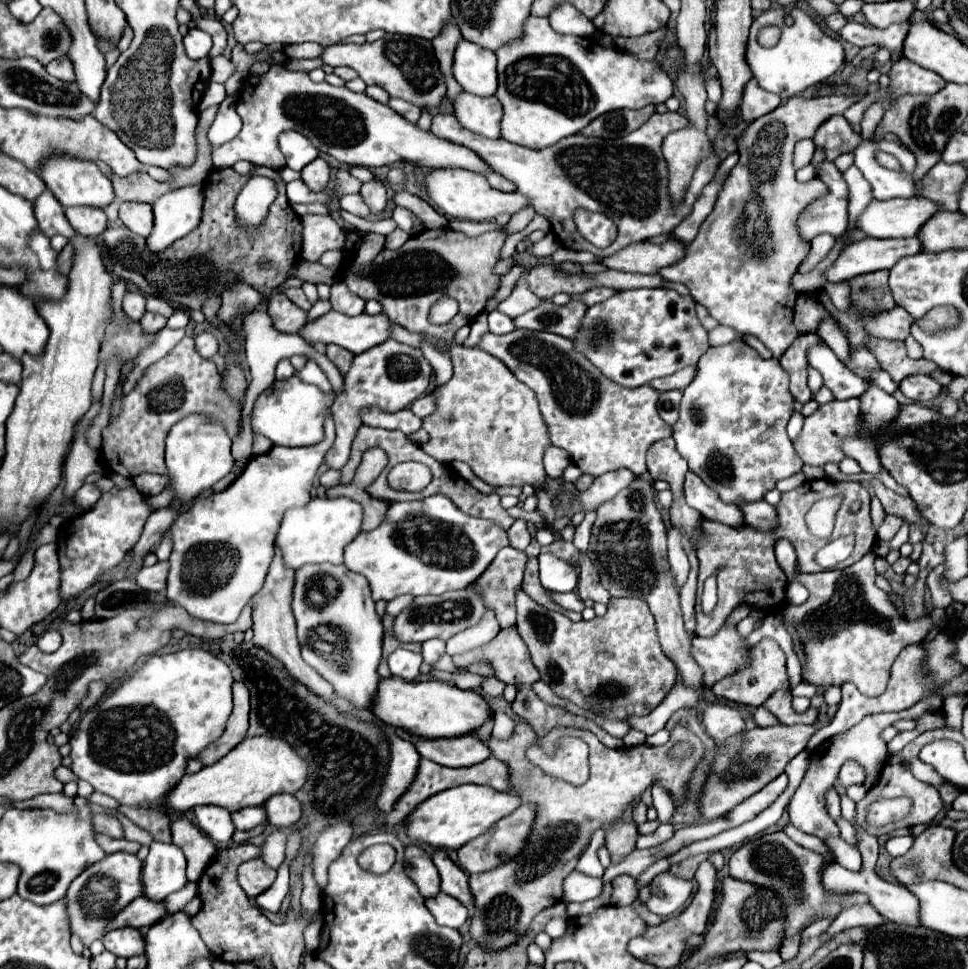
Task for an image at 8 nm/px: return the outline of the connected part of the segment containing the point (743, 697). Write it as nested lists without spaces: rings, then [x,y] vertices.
[[[761,640],[757,646],[753,646],[753,656],[751,656],[751,666],[743,670],[739,676],[729,676],[727,680],[717,682],[711,692],[717,698],[725,698],[729,702],[737,704],[747,704],[747,706],[761,706],[775,690],[787,688],[787,670],[785,670],[785,654],[779,648],[775,640]]]

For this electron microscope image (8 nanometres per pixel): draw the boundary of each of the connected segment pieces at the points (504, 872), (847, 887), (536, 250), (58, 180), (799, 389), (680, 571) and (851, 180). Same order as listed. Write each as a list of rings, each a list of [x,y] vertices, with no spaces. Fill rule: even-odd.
[[[525,722],[517,724],[509,740],[487,740],[489,750],[497,760],[507,764],[509,768],[509,792],[519,796],[523,802],[531,802],[535,806],[535,820],[531,826],[531,834],[527,838],[527,846],[521,850],[517,858],[503,862],[501,866],[469,876],[469,886],[475,896],[475,912],[471,920],[471,936],[477,944],[487,944],[489,948],[503,948],[513,944],[531,924],[535,914],[553,906],[563,896],[563,880],[575,870],[579,854],[589,846],[591,834],[597,828],[609,826],[621,818],[623,810],[631,806],[645,788],[653,782],[661,782],[675,802],[683,800],[685,784],[703,756],[701,740],[685,726],[677,726],[673,730],[673,742],[665,746],[633,746],[625,750],[611,750],[603,746],[593,732],[577,730],[577,728],[553,728],[545,738],[537,738],[533,728]],[[565,736],[577,736],[589,744],[589,780],[581,786],[567,784],[563,780],[555,780],[547,776],[539,766],[535,766],[527,756],[527,748],[539,744],[543,752],[553,752],[557,742]],[[687,742],[691,744],[691,754],[677,760],[669,754],[673,744]]]
[[[857,828],[857,836],[859,836],[859,852],[862,856],[862,868],[859,874],[843,868],[841,864],[829,864],[825,874],[823,874],[823,888],[829,892],[829,894],[865,894],[869,898],[869,904],[885,918],[885,920],[891,920],[891,922],[897,922],[897,924],[909,924],[909,926],[919,926],[919,920],[915,916],[915,908],[917,908],[917,902],[915,902],[915,896],[911,896],[907,892],[905,886],[901,884],[891,884],[883,878],[879,878],[873,870],[873,858],[877,858],[877,852],[879,852],[879,844],[877,844],[877,838],[875,836],[869,836],[867,832],[859,832]]]
[[[549,232],[541,242],[533,244],[527,252],[531,252],[531,254],[533,254],[533,256],[537,256],[537,258],[543,258],[543,256],[551,256],[559,246],[561,246],[561,244],[559,244],[559,242],[557,242],[557,238],[553,236],[553,232]]]
[[[51,160],[47,168],[41,172],[43,182],[47,188],[55,194],[55,198],[65,206],[93,206],[93,208],[107,208],[107,204],[113,202],[113,186],[109,178],[97,168],[95,162],[83,162],[83,160]]]
[[[803,334],[799,336],[787,350],[785,354],[781,356],[781,368],[789,374],[791,378],[791,384],[789,384],[789,390],[793,394],[795,400],[799,400],[801,404],[809,402],[811,400],[811,390],[807,386],[807,348],[815,342],[819,342],[821,338],[815,336],[815,334]]]
[[[671,528],[669,530],[669,566],[671,566],[671,574],[677,590],[681,590],[681,586],[687,582],[687,574],[689,574],[689,562],[685,552],[681,550],[681,540],[683,540],[683,532],[679,528]]]
[[[855,166],[845,170],[843,178],[845,178],[847,186],[849,186],[849,218],[855,220],[855,216],[859,216],[859,212],[863,212],[863,208],[873,198],[871,196],[871,186],[867,184],[863,174]]]

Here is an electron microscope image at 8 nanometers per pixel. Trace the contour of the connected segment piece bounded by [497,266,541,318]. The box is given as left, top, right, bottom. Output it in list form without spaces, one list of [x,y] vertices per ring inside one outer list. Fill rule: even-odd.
[[[529,266],[525,268],[523,276],[517,280],[517,284],[515,284],[513,292],[509,294],[509,298],[505,298],[505,300],[497,306],[497,310],[503,312],[503,314],[507,314],[509,318],[515,318],[515,316],[523,314],[527,308],[531,308],[531,306],[535,308],[535,304],[541,304],[541,300],[537,300],[537,296],[533,296],[533,292],[527,288],[527,282],[525,282],[527,270],[529,270]]]

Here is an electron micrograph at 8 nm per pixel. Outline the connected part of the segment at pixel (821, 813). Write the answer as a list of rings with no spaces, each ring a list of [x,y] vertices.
[[[935,688],[933,694],[925,696],[923,700],[919,700],[917,704],[913,704],[911,708],[903,710],[903,712],[887,712],[887,714],[871,714],[867,718],[863,718],[857,726],[867,726],[867,728],[857,728],[853,726],[851,730],[839,734],[839,736],[833,736],[831,740],[823,742],[821,746],[817,746],[813,752],[811,752],[811,758],[809,758],[809,768],[807,768],[807,774],[803,778],[803,782],[799,784],[797,792],[793,794],[789,806],[787,806],[787,812],[791,816],[791,824],[799,830],[805,830],[807,834],[813,834],[821,840],[827,840],[831,836],[839,836],[839,828],[835,826],[835,820],[829,816],[827,808],[825,808],[825,792],[827,788],[833,786],[833,782],[837,780],[839,776],[839,768],[843,764],[843,760],[857,760],[859,764],[863,764],[865,772],[872,776],[877,776],[883,766],[883,762],[887,760],[887,746],[885,742],[881,740],[881,730],[891,726],[895,720],[901,720],[901,718],[909,718],[909,720],[915,720],[919,718],[923,712],[927,710],[935,710],[935,708],[941,708],[943,704],[943,696],[941,696],[941,688]]]

